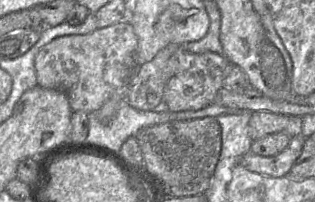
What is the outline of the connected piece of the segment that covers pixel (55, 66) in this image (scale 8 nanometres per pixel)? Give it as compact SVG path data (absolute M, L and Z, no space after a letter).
M129 21L86 35L58 37L43 46L35 57L37 85L64 92L73 112L96 112L129 83L137 68L137 45L137 36Z

